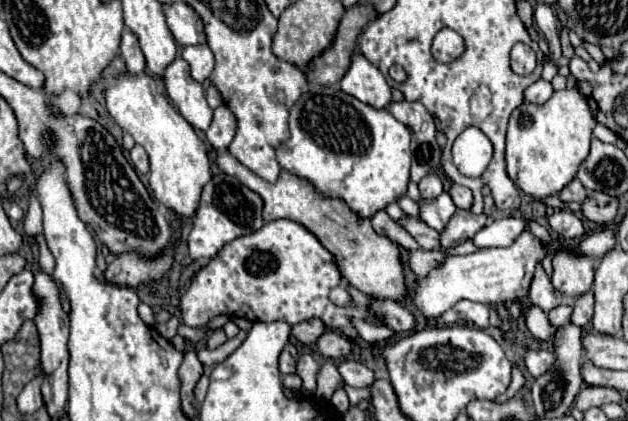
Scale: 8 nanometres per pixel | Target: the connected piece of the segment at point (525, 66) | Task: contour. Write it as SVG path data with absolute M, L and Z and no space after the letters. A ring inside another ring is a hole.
M518 42L510 52L510 62L512 62L512 70L520 76L528 76L536 67L537 59L535 52L530 46Z

